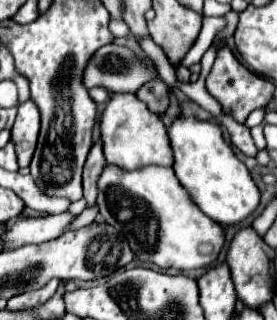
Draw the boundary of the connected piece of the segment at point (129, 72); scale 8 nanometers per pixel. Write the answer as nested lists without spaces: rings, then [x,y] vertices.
[[[121,45],[101,47],[85,69],[85,87],[107,87],[113,93],[135,93],[141,85],[151,81],[145,63],[135,59],[133,53]]]

